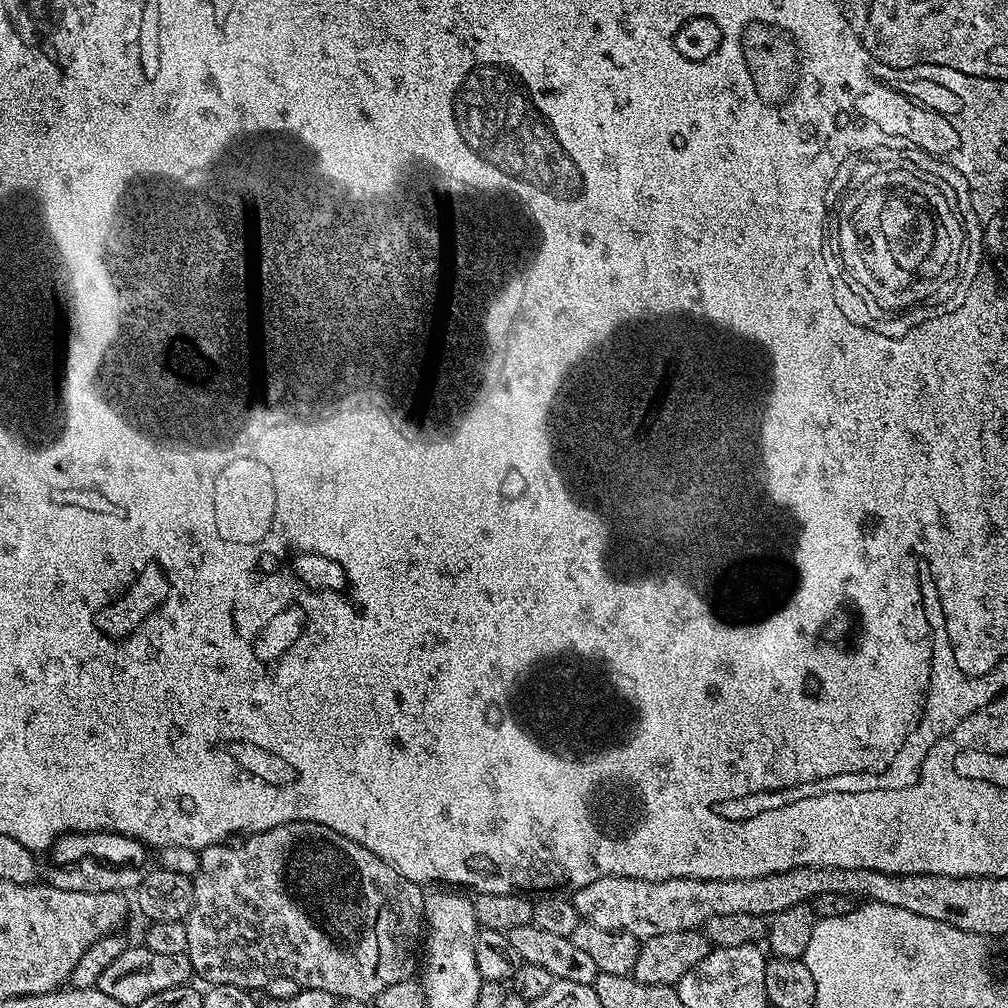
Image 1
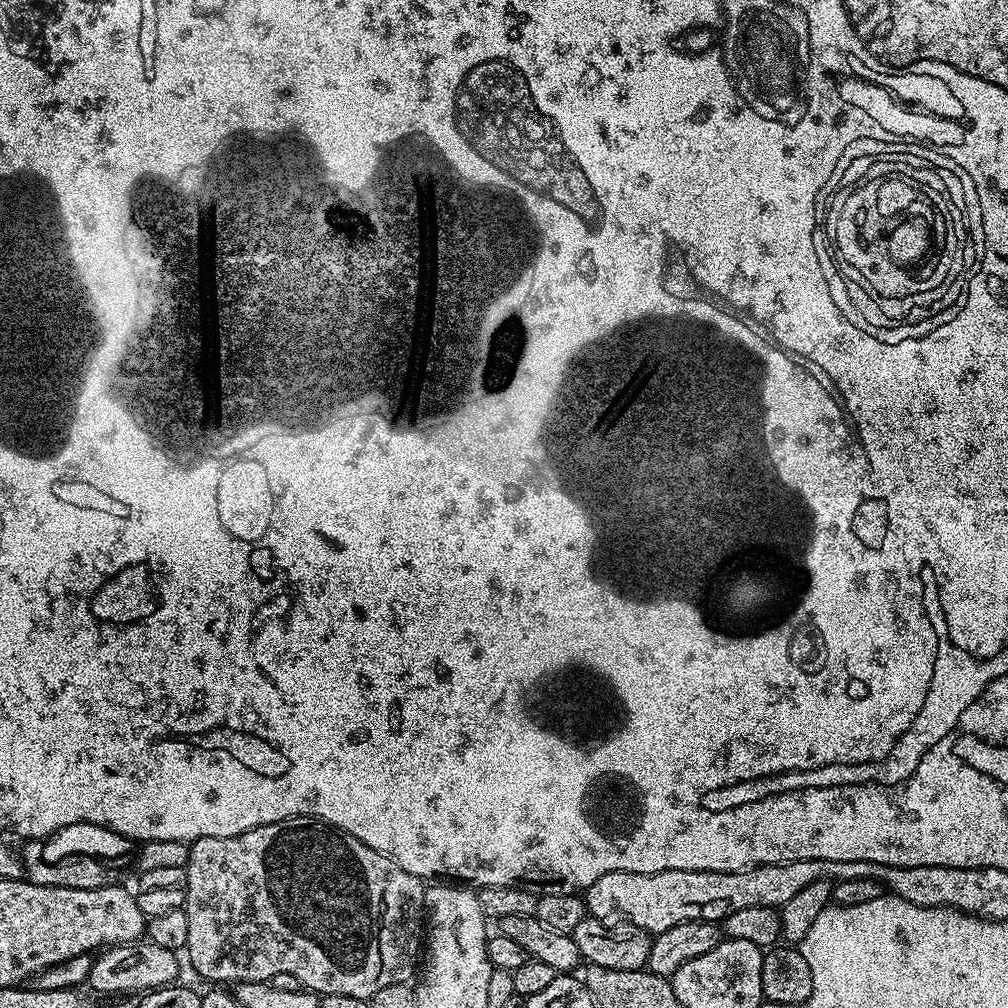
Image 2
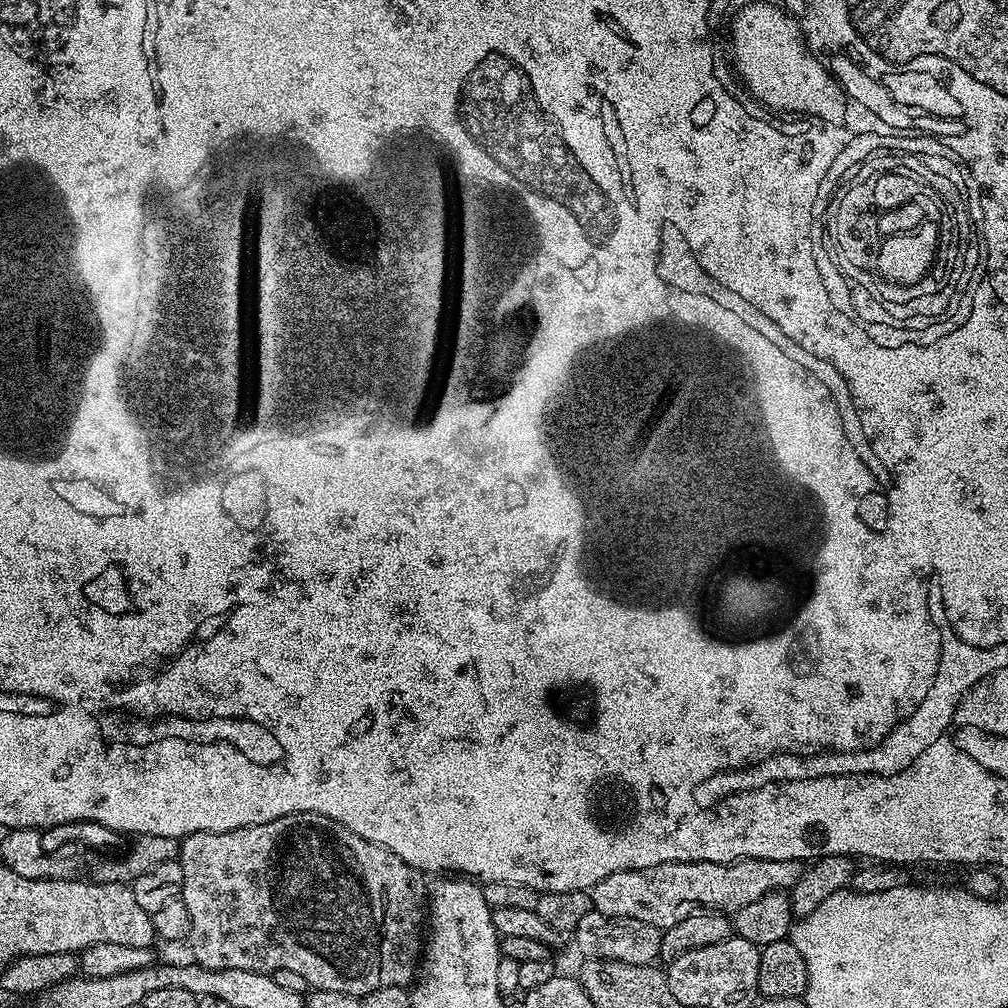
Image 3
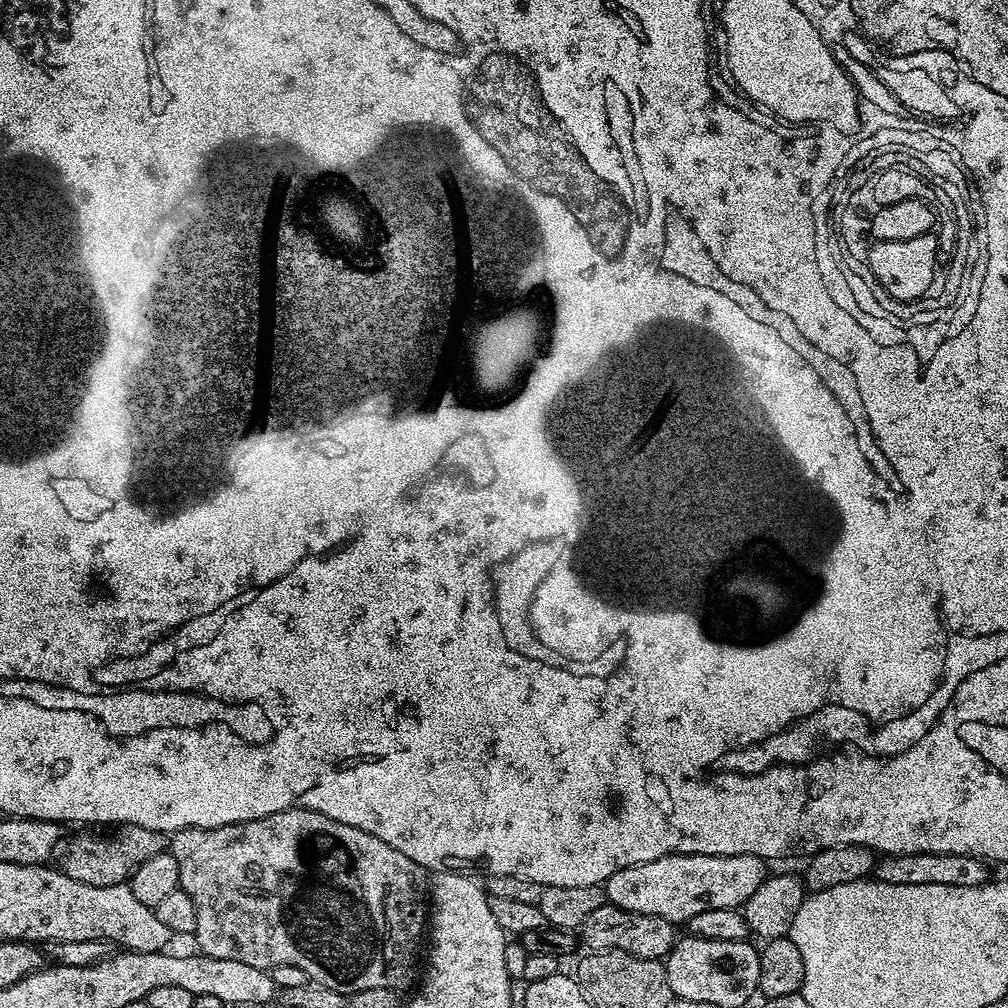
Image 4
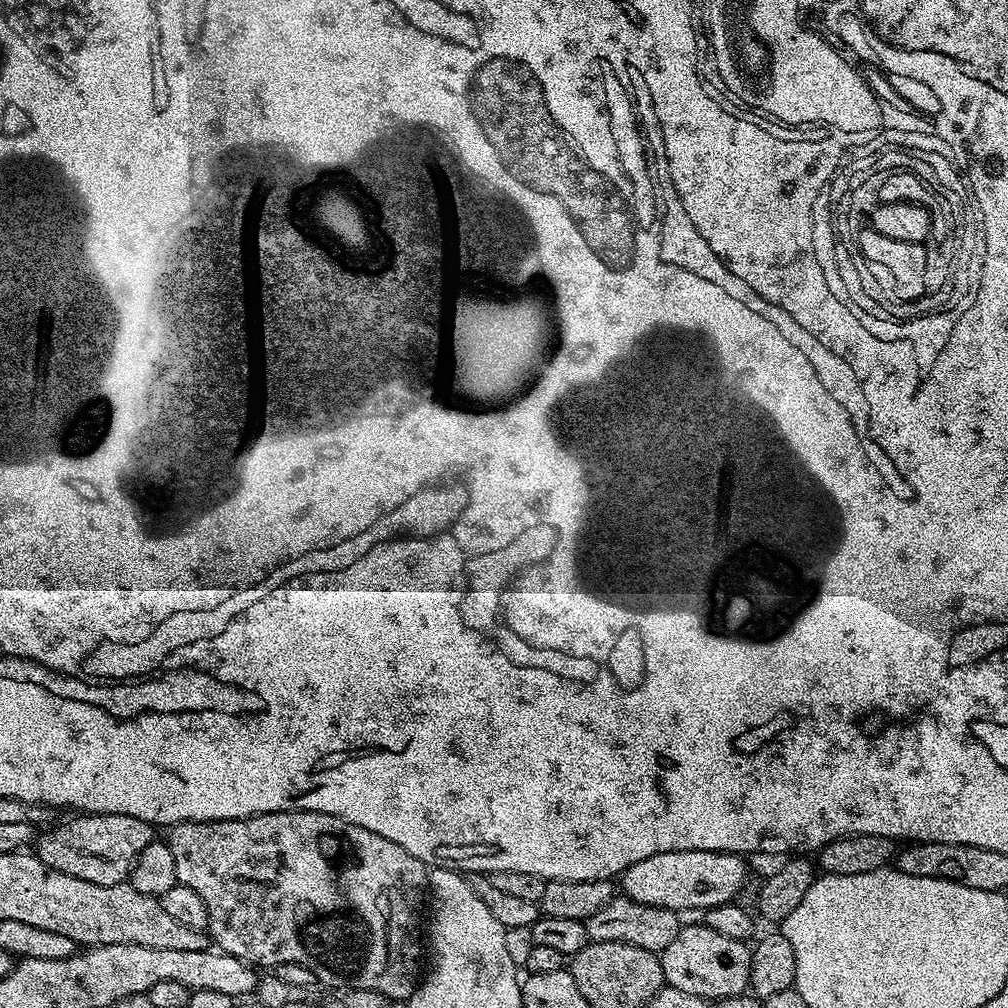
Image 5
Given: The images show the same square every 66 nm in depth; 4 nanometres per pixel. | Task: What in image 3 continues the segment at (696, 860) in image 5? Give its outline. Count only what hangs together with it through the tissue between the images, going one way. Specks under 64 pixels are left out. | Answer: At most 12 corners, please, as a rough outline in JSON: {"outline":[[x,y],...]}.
{"outline":[[798,860],[666,862],[610,874],[595,911],[663,930],[735,914],[802,878]]}

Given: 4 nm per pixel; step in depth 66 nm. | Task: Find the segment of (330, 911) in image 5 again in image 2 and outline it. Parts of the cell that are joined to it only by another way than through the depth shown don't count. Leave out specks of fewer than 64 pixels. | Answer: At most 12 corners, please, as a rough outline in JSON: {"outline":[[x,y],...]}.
{"outline":[[312,816],[188,844],[186,955],[371,1001],[425,881]]}

